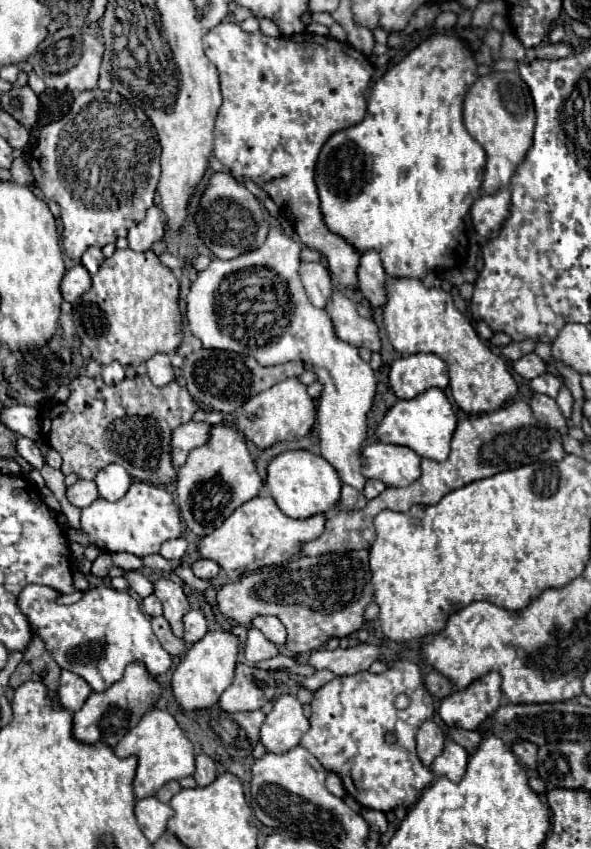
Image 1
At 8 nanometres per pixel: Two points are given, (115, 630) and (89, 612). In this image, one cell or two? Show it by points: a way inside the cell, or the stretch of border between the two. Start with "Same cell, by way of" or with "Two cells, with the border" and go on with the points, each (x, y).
Same cell, by way of (119, 617), (105, 619)

